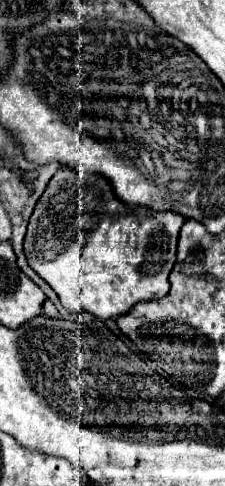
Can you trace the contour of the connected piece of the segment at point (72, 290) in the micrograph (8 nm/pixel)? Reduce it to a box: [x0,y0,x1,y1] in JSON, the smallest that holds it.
[24,167,184,321]

